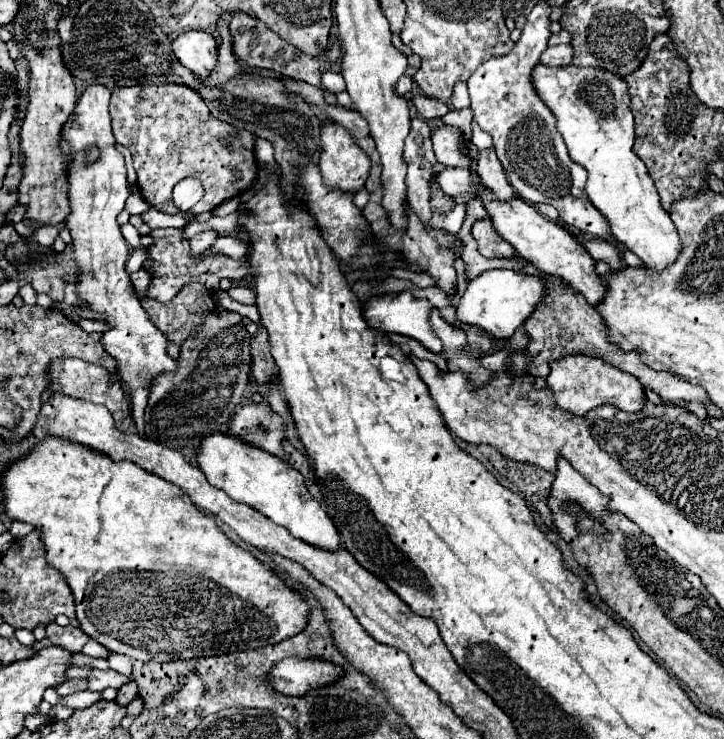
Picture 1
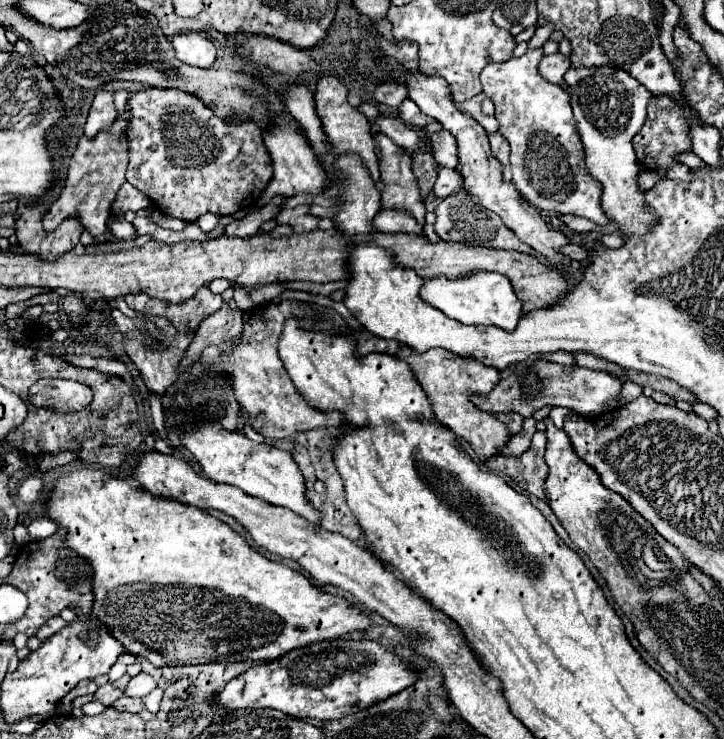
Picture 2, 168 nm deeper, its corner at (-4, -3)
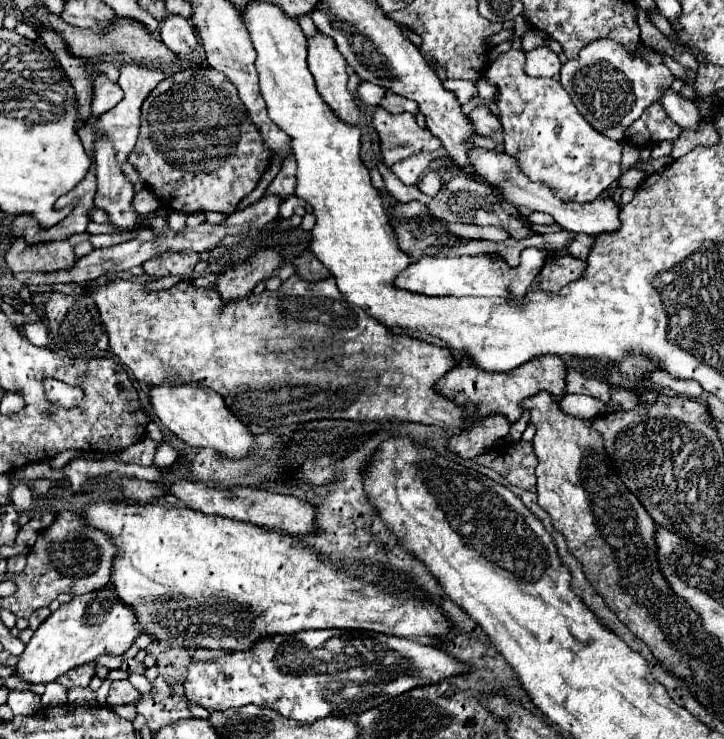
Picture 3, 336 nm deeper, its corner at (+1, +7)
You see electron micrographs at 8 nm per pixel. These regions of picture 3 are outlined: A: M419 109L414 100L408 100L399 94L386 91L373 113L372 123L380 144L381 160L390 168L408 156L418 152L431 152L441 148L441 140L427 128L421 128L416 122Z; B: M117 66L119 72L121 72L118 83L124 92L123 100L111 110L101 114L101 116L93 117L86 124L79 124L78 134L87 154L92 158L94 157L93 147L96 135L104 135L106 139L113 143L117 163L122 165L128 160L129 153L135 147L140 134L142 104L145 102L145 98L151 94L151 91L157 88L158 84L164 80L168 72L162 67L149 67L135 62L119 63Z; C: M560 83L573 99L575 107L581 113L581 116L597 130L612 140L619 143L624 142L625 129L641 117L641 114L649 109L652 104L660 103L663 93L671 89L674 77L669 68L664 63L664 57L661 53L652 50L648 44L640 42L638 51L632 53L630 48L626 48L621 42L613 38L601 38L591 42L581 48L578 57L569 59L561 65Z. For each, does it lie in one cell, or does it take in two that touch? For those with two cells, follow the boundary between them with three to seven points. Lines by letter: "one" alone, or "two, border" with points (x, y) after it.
A: two, border (378, 105), (388, 111), (408, 111), (415, 115)
B: one
C: one

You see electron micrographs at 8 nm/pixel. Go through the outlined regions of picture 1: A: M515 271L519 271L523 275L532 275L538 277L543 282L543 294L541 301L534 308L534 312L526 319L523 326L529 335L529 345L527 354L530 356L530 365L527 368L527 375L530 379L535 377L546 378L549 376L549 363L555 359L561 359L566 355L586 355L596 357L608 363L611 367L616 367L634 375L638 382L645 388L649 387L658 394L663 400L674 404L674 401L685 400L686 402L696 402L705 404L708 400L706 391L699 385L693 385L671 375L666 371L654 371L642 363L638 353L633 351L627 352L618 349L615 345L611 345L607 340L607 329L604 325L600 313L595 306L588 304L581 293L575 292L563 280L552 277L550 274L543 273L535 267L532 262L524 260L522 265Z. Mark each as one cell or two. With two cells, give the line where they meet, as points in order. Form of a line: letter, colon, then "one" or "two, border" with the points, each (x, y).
A: one

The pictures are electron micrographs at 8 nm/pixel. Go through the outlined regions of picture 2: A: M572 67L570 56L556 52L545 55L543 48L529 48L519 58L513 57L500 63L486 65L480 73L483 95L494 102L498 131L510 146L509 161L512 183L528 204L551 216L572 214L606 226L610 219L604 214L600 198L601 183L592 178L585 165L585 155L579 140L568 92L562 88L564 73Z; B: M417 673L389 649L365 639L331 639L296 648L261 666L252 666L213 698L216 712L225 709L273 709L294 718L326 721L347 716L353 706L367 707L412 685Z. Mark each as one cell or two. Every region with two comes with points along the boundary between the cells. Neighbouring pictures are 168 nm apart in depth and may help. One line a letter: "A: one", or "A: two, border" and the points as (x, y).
A: two, border (545, 55), (539, 62), (538, 70), (545, 79), (559, 84)
B: one

